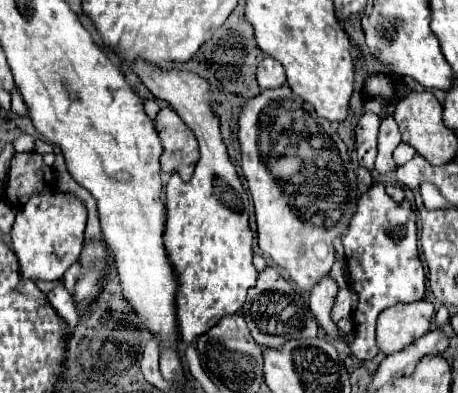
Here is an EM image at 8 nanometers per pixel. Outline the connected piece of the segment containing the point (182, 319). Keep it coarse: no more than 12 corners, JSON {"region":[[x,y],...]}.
{"region":[[130,70],[200,142],[164,186],[178,330],[192,342],[256,284],[250,202],[210,84]]}

